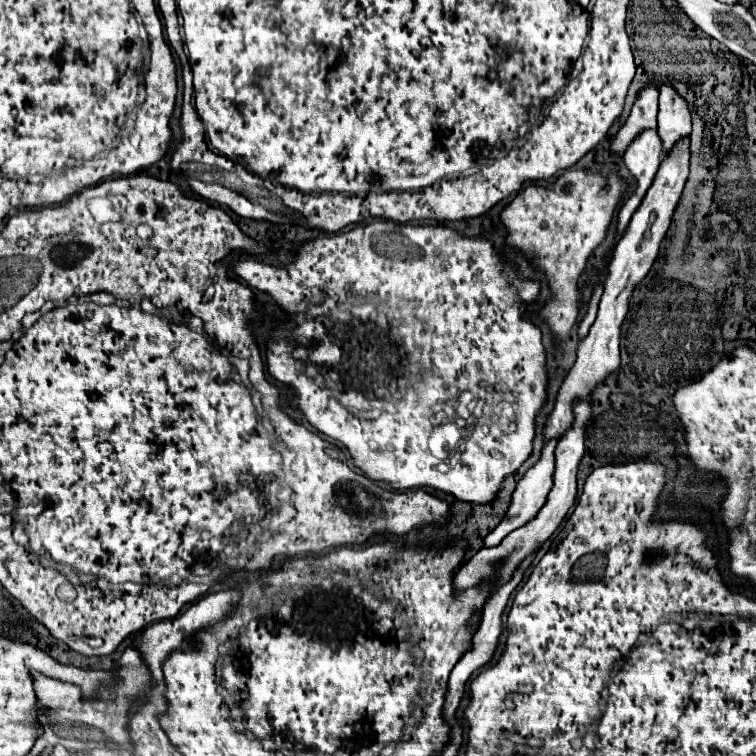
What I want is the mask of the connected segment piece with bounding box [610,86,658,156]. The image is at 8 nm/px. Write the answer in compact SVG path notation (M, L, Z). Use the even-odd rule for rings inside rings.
M648 86L640 92L638 100L632 106L632 112L626 120L626 124L618 130L610 152L614 156L622 156L628 148L628 144L632 144L632 140L648 130L648 128L656 128L656 114L658 114L658 88L656 86Z

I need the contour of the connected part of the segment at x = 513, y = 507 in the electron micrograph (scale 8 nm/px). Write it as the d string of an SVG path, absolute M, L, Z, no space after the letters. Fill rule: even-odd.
M558 438L550 440L542 450L540 460L518 480L506 518L484 538L484 546L498 546L502 538L506 538L512 530L528 524L540 512L548 492L552 490L556 444Z

